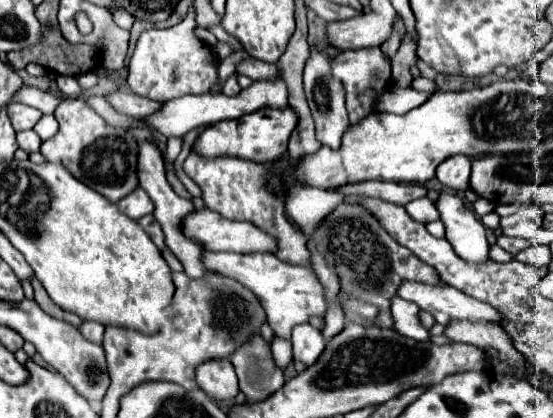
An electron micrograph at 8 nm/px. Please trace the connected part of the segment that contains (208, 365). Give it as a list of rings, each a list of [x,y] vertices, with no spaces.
[[[205,360],[195,368],[197,386],[213,400],[231,400],[239,394],[237,374],[229,360]]]

